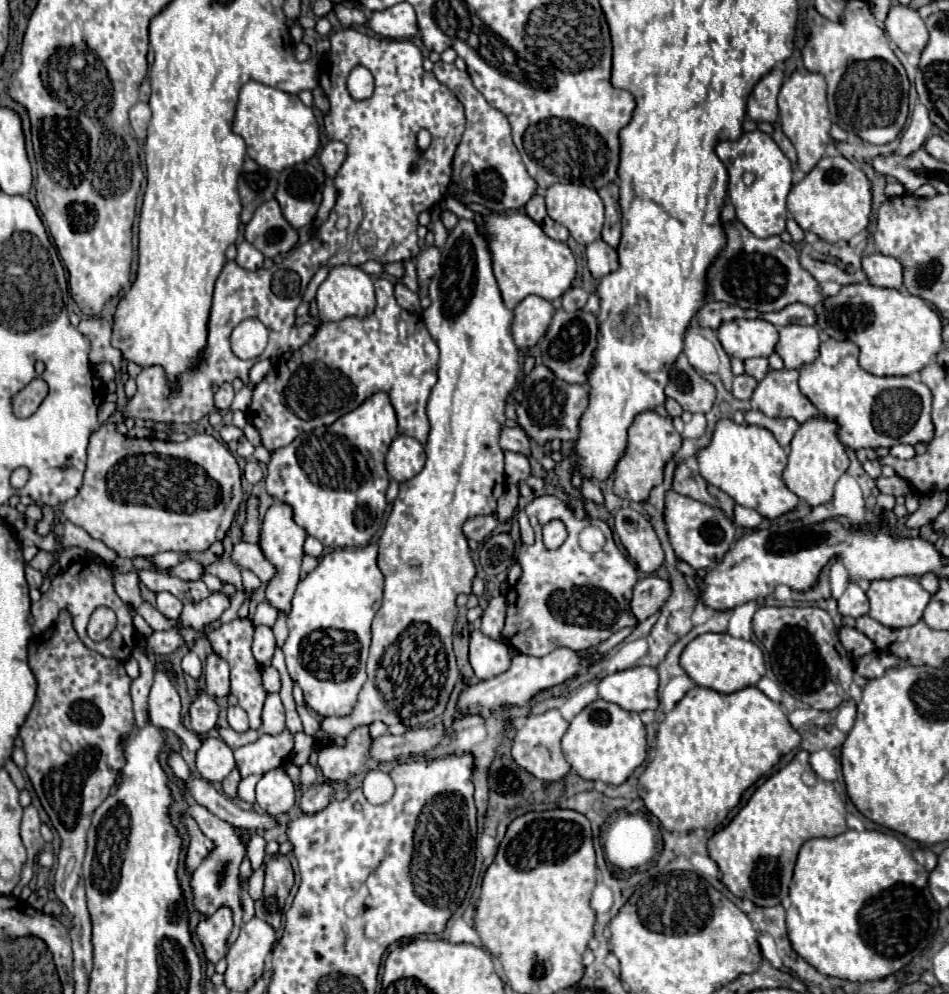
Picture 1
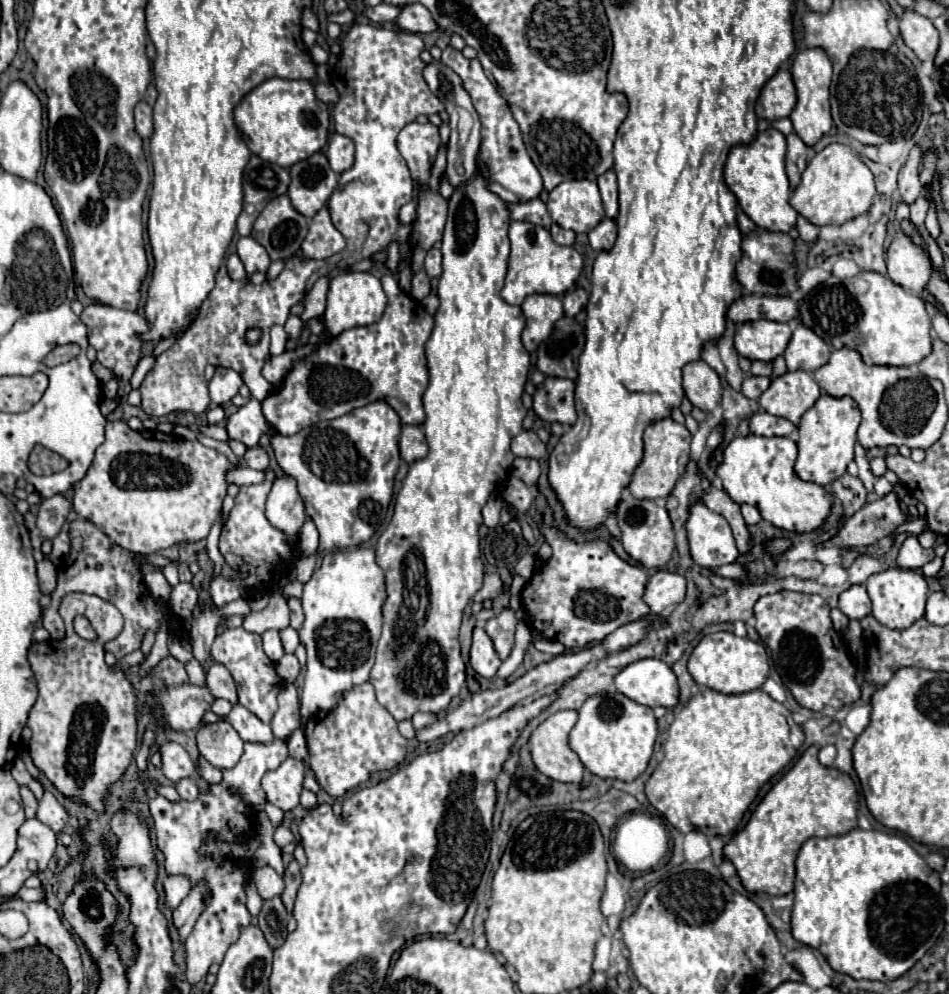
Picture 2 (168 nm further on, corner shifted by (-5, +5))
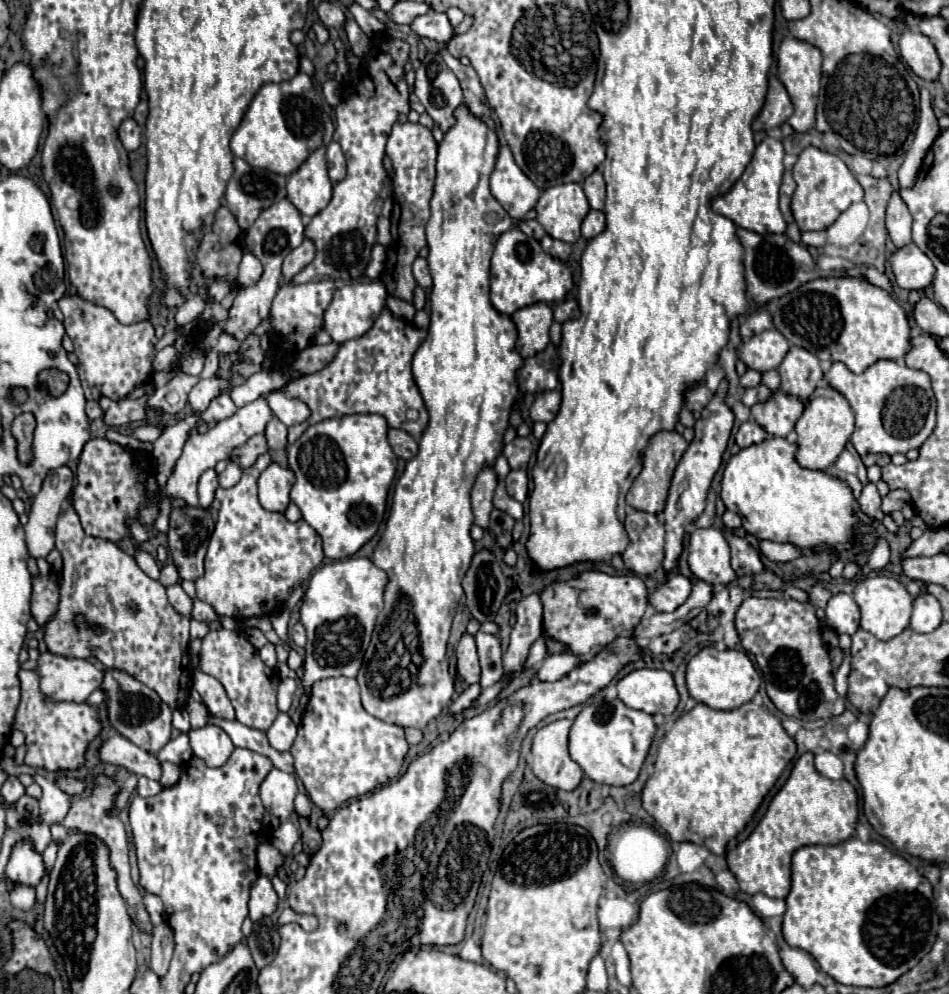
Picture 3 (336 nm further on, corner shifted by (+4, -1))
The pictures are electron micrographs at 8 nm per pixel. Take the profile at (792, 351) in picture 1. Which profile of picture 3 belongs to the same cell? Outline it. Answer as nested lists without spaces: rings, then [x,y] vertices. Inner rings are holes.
[[[790,347],[788,355],[778,367],[778,373],[782,377],[784,393],[800,397],[802,401],[822,383],[820,359],[800,347]]]

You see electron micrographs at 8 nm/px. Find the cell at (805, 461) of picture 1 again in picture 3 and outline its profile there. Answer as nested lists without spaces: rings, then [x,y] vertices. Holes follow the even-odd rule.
[[[830,385],[816,387],[816,391],[804,401],[804,413],[796,421],[796,433],[798,433],[796,443],[800,447],[796,461],[806,469],[826,471],[830,465],[834,465],[834,461],[842,453],[852,431],[854,431],[854,413],[846,397],[836,389],[832,389]]]

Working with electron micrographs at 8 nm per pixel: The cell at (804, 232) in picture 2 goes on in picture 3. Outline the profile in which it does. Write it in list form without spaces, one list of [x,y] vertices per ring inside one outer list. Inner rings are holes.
[[[818,231],[818,233],[802,233],[802,243],[806,247],[824,247],[826,245],[826,231]]]

